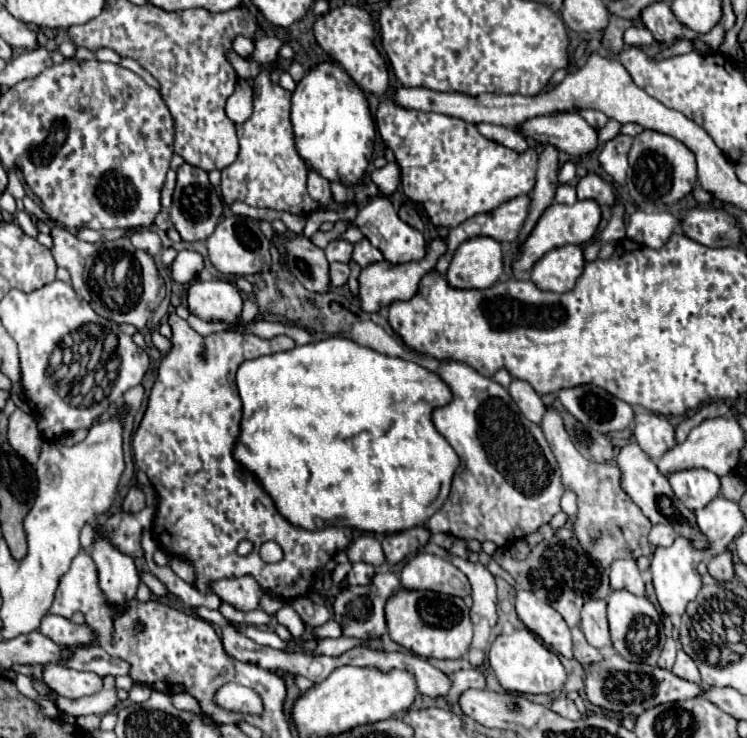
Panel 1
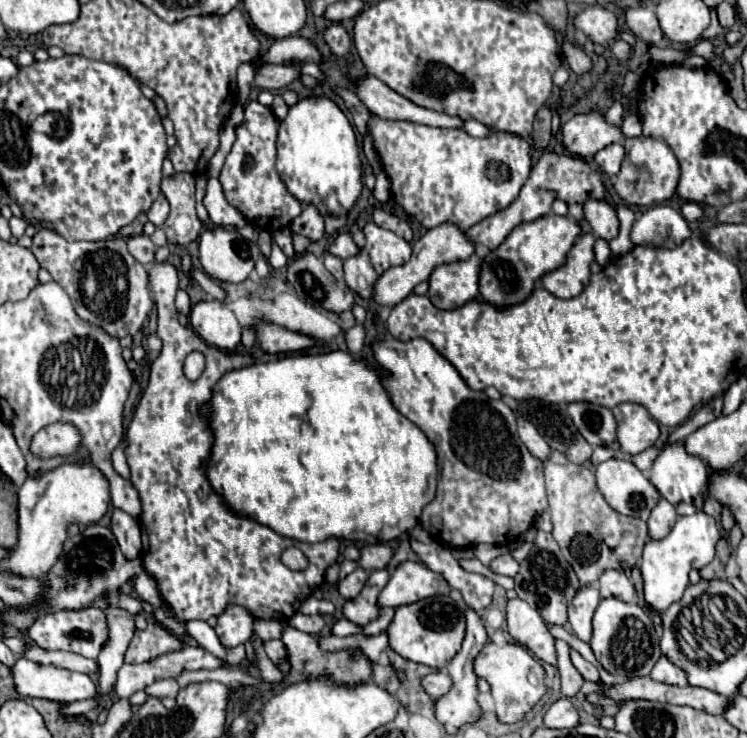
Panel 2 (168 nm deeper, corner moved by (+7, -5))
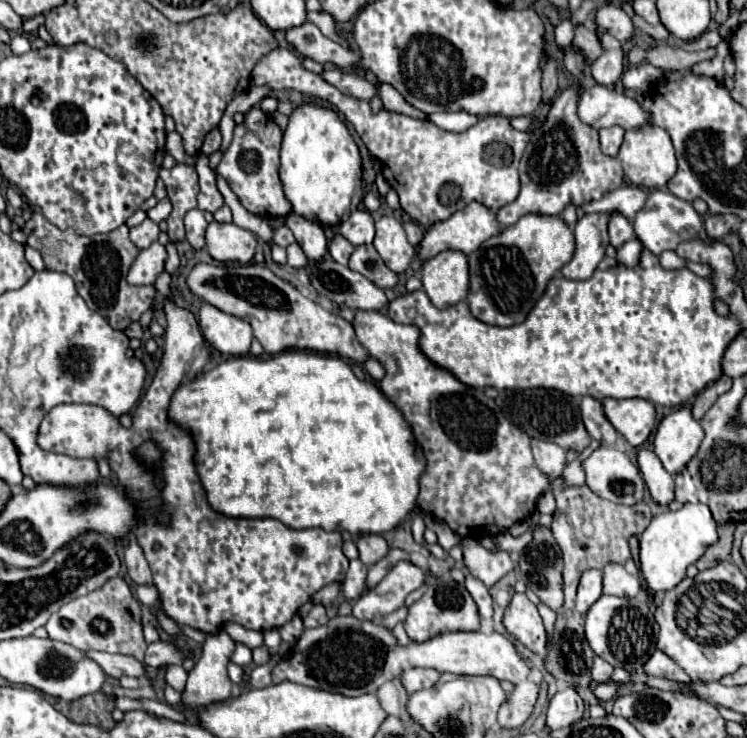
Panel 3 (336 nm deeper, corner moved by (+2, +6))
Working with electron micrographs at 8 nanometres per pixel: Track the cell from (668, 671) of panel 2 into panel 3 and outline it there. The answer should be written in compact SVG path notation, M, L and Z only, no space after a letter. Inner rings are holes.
M660 649L654 651L654 655L648 659L648 663L644 665L644 671L648 675L656 675L656 677L664 677L664 679L672 679L672 681L680 681L680 683L688 683L690 677L684 673L684 669L680 669L670 657L666 657L666 653L662 653Z

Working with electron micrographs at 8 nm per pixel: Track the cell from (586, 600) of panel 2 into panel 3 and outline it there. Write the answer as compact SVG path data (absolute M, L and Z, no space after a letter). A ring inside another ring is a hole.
M590 569L580 579L578 595L576 595L576 609L582 615L586 615L588 609L600 599L600 595L602 595L602 571Z

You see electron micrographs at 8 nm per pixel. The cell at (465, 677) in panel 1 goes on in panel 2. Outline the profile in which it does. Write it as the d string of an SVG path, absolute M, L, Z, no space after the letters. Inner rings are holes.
M433 672L433 674L427 674L423 680L421 680L421 688L437 698L437 696L443 696L445 692L449 692L449 676L445 672Z

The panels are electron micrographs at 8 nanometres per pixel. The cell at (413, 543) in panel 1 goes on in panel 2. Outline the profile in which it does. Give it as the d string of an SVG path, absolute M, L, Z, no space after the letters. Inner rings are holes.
M367 544L361 548L361 556L357 560L357 566L367 570L367 572L373 572L373 570L381 570L387 566L387 562L391 560L393 556L393 550L385 544Z

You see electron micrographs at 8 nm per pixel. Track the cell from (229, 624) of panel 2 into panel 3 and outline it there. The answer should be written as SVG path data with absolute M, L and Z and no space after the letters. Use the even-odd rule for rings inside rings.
M220 629L214 637L210 637L210 635L206 637L202 657L196 663L196 667L188 673L186 689L182 691L182 707L184 709L202 709L212 703L228 701L232 697L232 681L228 677L228 663L234 653L234 645L236 645L234 639L224 629Z

